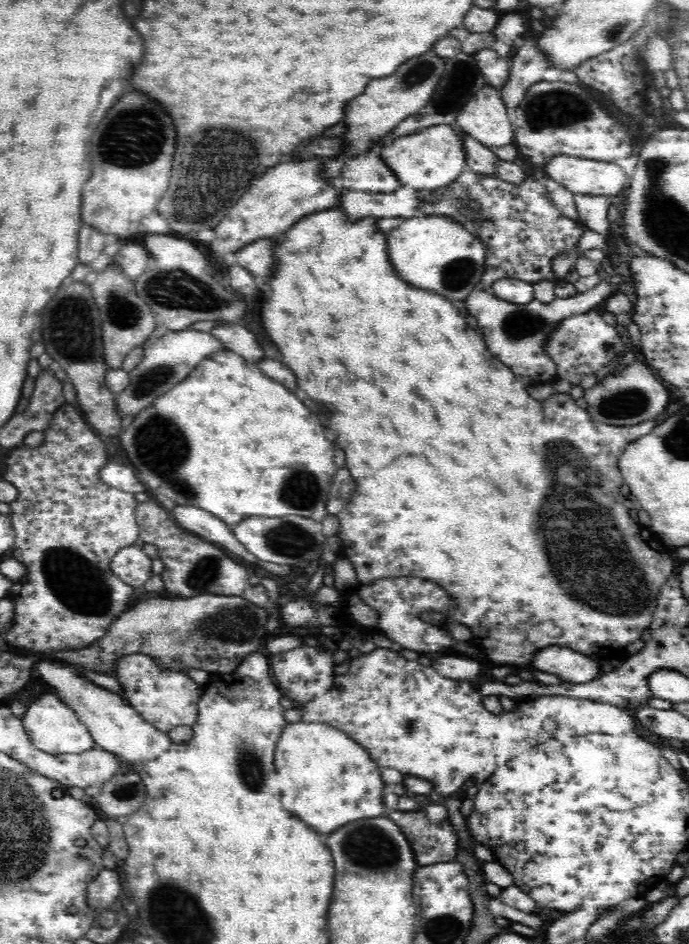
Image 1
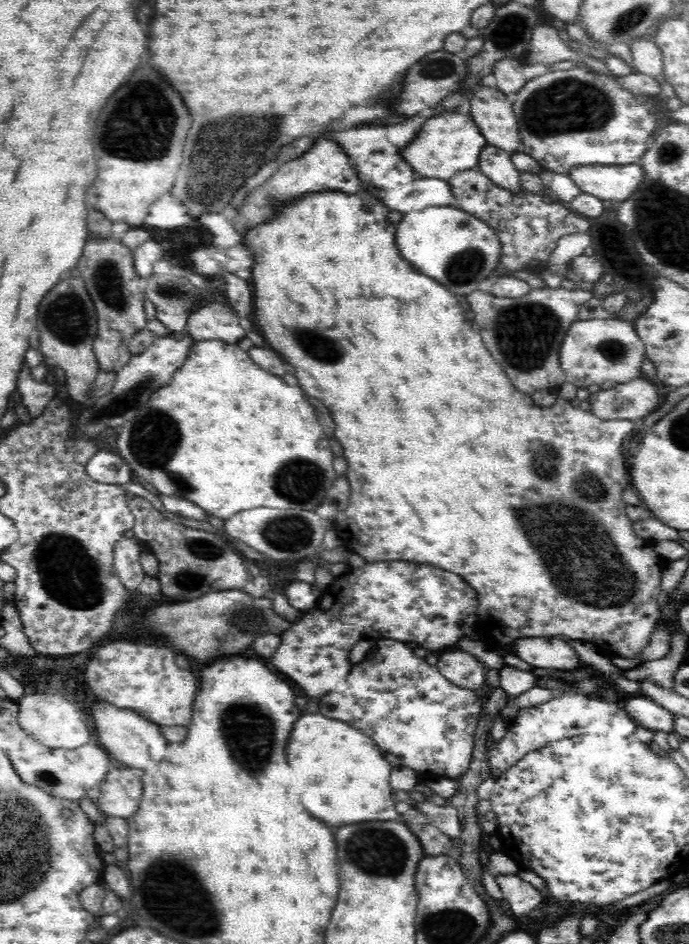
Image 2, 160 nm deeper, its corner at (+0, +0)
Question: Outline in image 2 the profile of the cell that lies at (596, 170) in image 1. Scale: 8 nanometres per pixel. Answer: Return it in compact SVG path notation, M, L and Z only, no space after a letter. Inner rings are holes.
M636 163L627 165L582 165L570 170L570 177L582 189L608 203L626 200L644 180L644 169Z

